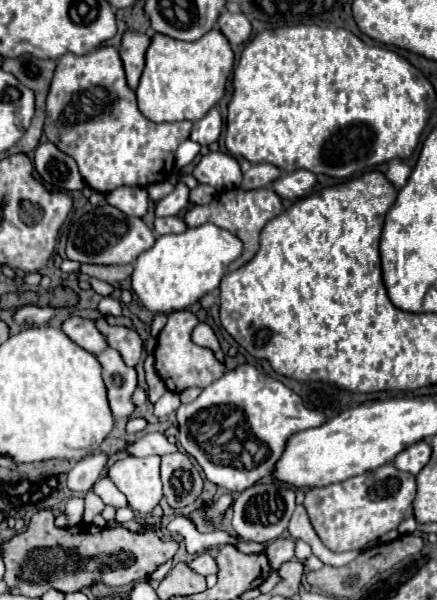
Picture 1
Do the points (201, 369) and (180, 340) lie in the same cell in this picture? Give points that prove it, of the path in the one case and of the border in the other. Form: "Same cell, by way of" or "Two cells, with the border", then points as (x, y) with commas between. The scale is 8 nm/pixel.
Same cell, by way of (185, 358)

